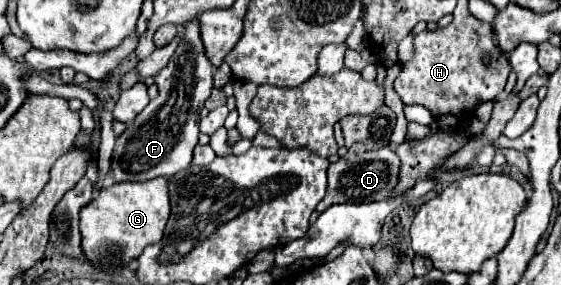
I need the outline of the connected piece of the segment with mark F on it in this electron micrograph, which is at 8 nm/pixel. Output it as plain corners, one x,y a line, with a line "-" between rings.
197,19
183,25
183,41
169,65
153,79
159,87
159,97
153,99
133,121
131,127
117,139
111,169
115,183
121,181
149,181
155,177
169,177
191,165
193,149
199,141
199,111
213,89
213,67
205,57
199,37

